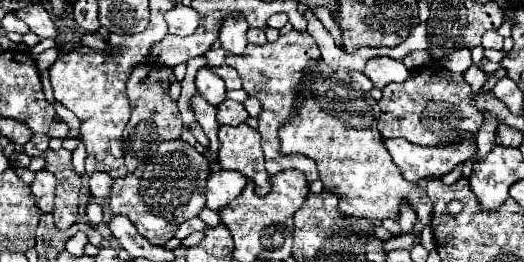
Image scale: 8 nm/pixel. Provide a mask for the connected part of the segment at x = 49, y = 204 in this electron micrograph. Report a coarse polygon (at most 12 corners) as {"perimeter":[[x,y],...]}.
{"perimeter":[[37,171],[31,185],[41,213],[53,211],[55,175]]}

